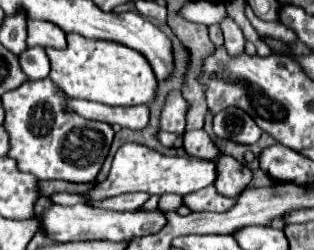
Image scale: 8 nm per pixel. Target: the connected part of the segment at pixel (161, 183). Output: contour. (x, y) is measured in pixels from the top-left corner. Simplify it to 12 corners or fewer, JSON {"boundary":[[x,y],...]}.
{"boundary":[[124,144],[104,182],[72,200],[92,204],[126,192],[192,194],[216,180],[216,162],[164,156]]}

